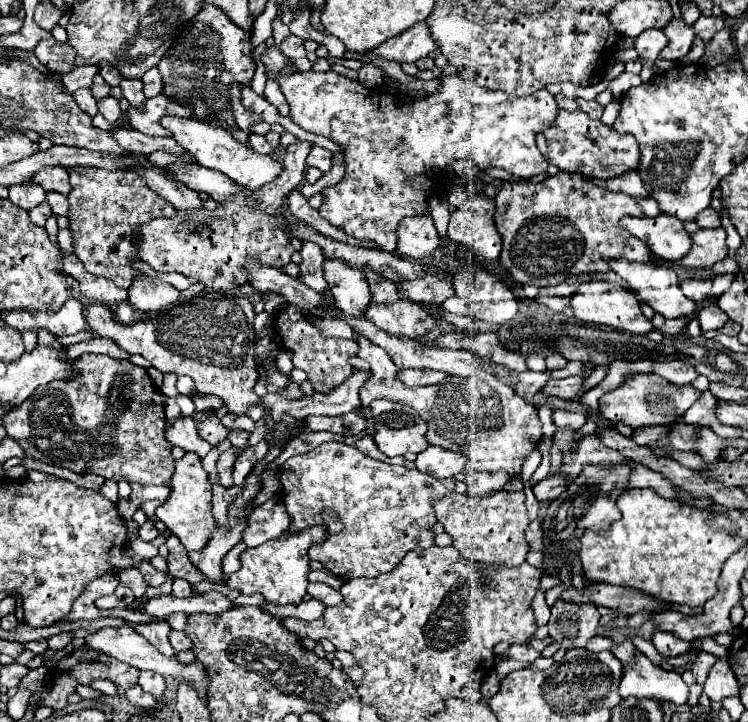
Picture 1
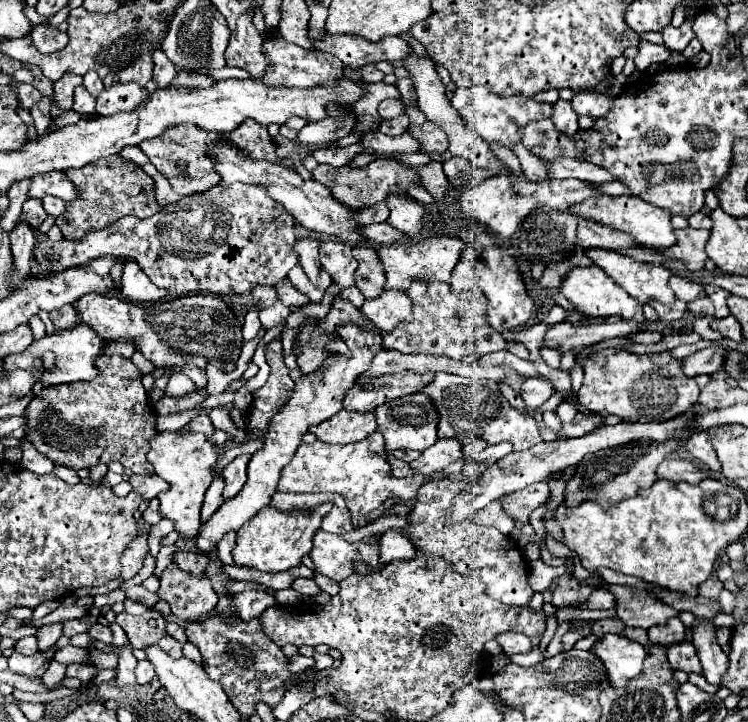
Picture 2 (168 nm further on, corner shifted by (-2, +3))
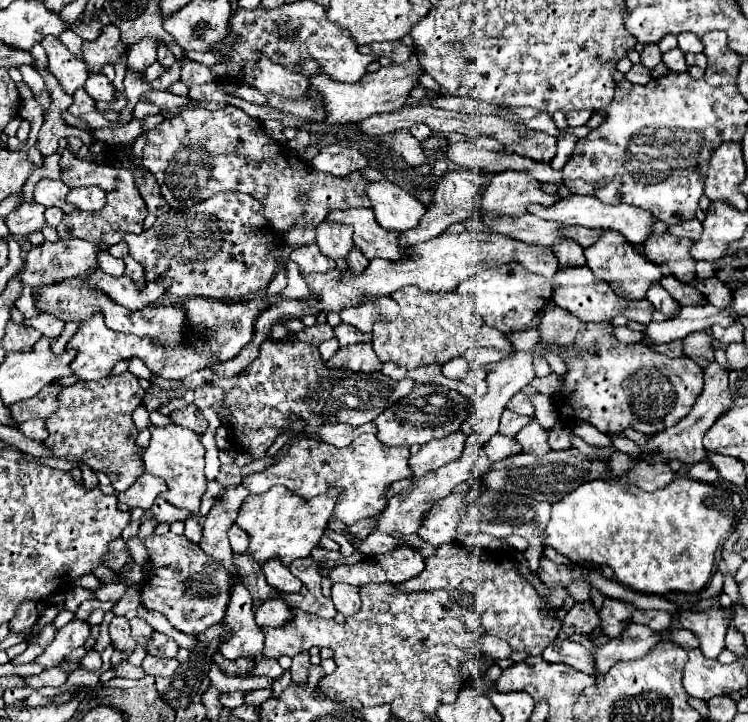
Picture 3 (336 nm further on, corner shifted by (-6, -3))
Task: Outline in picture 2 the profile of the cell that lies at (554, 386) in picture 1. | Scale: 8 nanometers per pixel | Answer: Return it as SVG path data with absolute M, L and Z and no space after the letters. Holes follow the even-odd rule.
M527 378L525 384L523 384L523 390L521 390L521 396L523 396L527 406L539 408L555 392L557 390L549 380L545 380L545 378Z

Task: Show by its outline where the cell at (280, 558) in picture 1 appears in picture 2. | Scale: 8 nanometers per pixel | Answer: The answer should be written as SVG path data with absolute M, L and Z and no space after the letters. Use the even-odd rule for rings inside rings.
M323 504L307 512L279 512L271 506L263 508L247 526L237 532L237 546L233 550L235 564L271 574L299 566L303 556L311 552L313 536L321 528L323 516L327 516L329 510L331 504Z

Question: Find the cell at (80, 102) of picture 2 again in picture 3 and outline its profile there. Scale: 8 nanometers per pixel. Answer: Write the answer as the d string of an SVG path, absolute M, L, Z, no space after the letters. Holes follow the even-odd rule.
M79 88L79 90L73 94L73 104L69 106L69 112L71 112L73 116L81 116L81 114L87 114L87 112L91 112L91 110L95 110L93 98L91 98L83 88Z

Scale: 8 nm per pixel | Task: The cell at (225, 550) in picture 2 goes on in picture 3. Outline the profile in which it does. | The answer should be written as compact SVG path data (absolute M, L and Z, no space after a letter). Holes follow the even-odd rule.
M233 524L229 528L229 542L233 546L233 552L245 552L247 546L249 546L249 536L237 524Z

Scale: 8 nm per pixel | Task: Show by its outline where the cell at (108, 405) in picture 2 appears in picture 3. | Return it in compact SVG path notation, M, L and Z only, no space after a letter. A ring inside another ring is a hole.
M131 372L93 382L91 389L81 381L65 387L59 394L57 412L47 418L49 438L45 444L53 450L55 458L87 464L89 468L107 474L117 492L127 490L145 470L143 460L137 456L137 428L131 420L131 412L141 404L143 394L145 390Z

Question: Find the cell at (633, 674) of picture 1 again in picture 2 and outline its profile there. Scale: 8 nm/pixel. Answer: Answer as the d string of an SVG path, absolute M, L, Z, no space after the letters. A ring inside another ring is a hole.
M605 634L601 642L591 648L591 652L599 654L607 666L609 682L613 688L627 688L627 684L643 672L647 658L647 650L639 642L615 634Z

